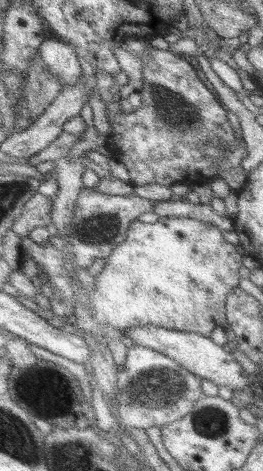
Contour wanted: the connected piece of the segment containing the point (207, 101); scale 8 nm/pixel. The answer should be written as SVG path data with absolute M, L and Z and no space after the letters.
M173 49L168 51L150 51L147 60L143 65L143 78L145 79L143 89L140 91L142 102L141 107L133 111L122 111L115 114L116 119L110 119L111 145L119 149L121 155L112 158L123 163L129 170L129 179L133 186L159 184L170 187L175 183L194 183L208 184L215 176L224 181L225 188L237 192L244 189L247 182L247 172L239 170L241 157L245 155L245 147L233 149L222 159L210 159L202 153L202 146L209 143L211 139L221 139L225 145L231 145L233 141L233 129L227 117L227 111L223 108L220 101L215 99L215 95L203 85L203 81L197 77L195 69L191 63L181 59L179 54Z

